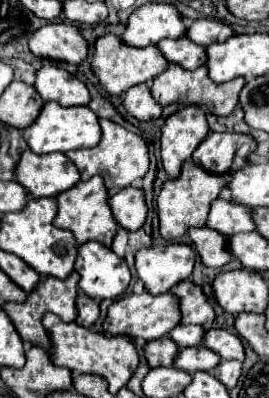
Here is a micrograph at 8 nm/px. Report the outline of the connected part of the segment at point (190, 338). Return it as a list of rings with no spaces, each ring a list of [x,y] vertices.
[[[179,324],[177,328],[173,328],[169,332],[169,336],[173,338],[173,342],[177,342],[179,348],[199,346],[201,338],[205,336],[205,328],[203,326],[183,326],[183,324]]]

